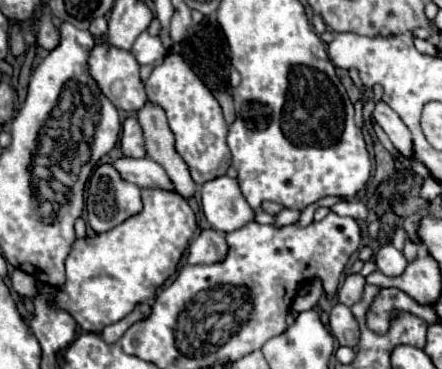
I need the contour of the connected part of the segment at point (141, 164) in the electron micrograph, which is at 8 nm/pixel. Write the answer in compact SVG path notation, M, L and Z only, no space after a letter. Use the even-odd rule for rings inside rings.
M120 157L114 161L114 167L120 171L124 179L130 183L136 183L140 189L162 189L162 191L176 191L174 183L170 181L168 173L162 165L156 161L144 157L144 159L124 159Z

